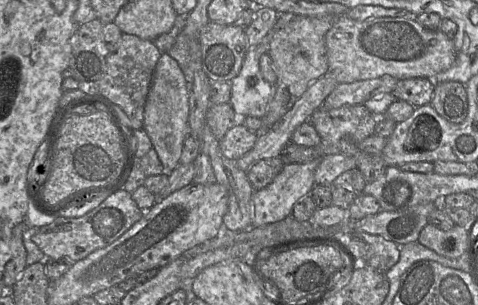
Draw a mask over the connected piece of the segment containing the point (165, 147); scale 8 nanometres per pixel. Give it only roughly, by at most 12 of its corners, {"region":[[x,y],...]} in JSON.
{"region":[[162,53],[143,129],[174,170],[188,136],[187,81]]}

